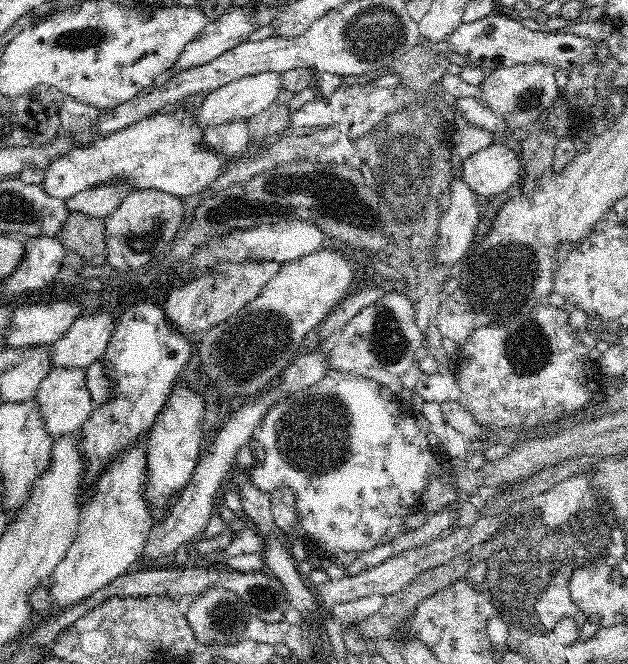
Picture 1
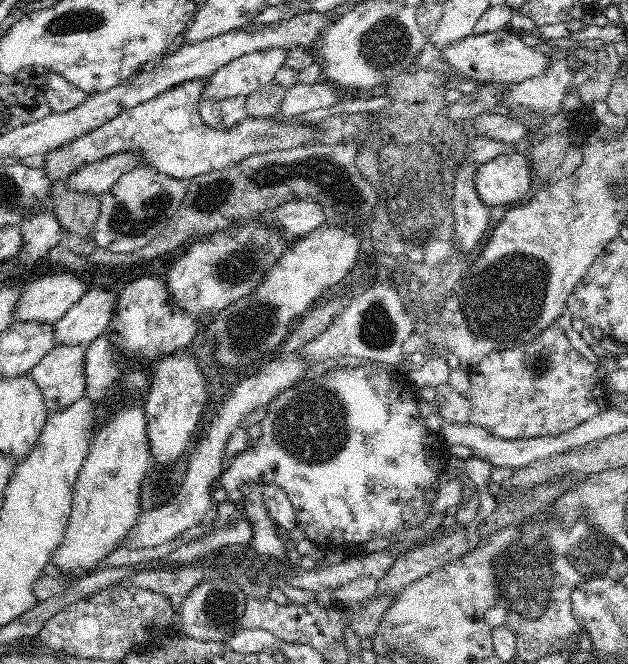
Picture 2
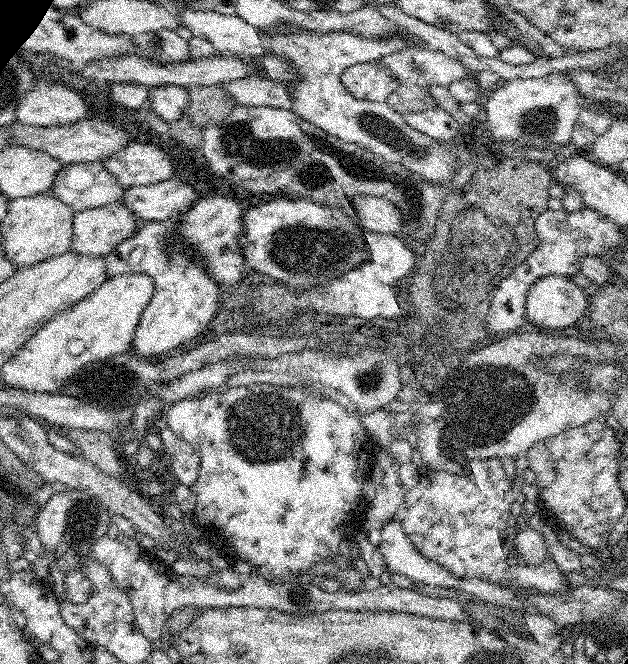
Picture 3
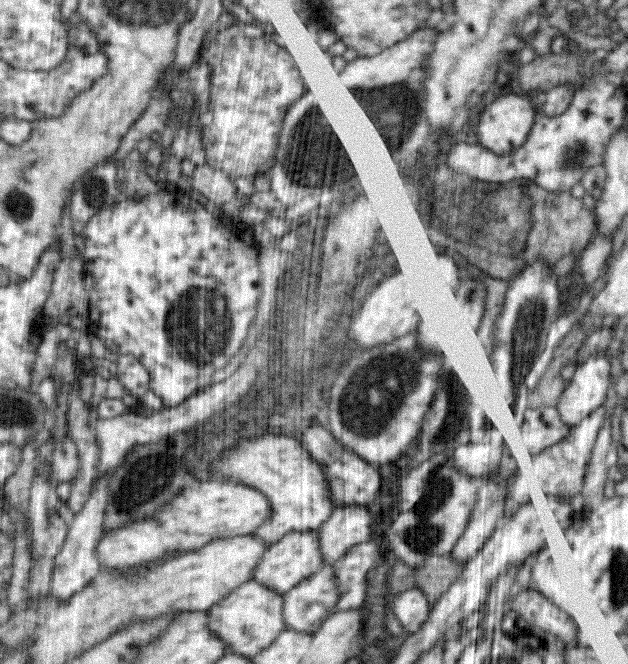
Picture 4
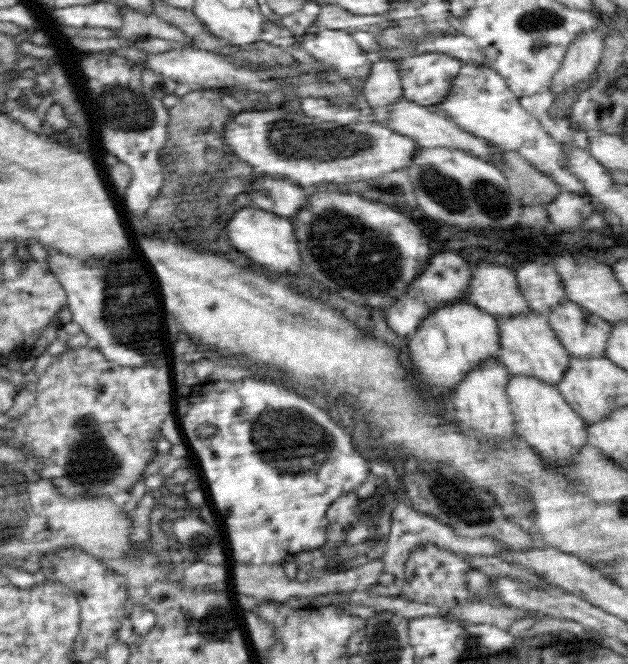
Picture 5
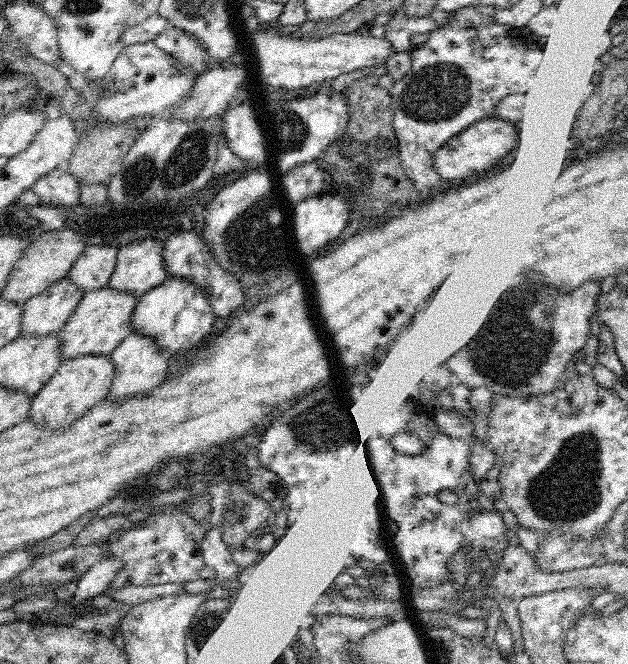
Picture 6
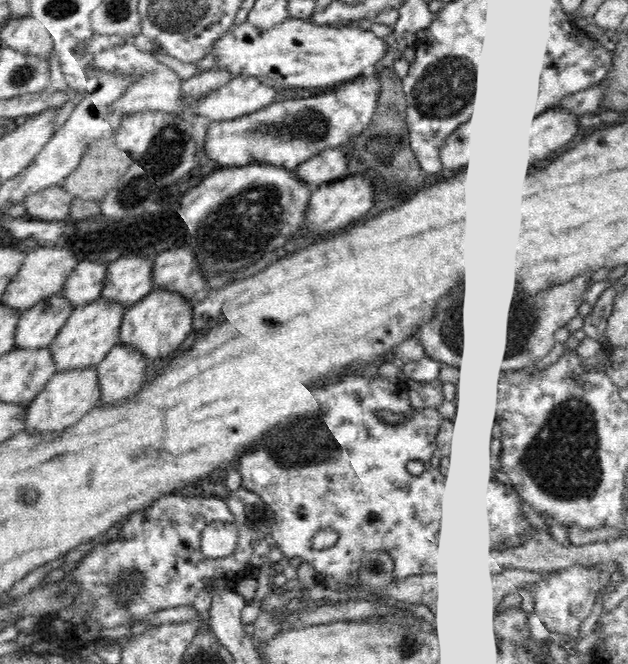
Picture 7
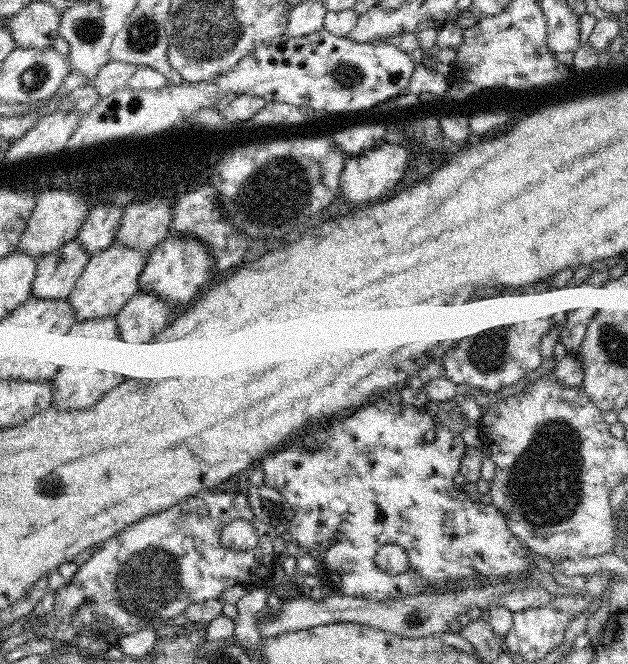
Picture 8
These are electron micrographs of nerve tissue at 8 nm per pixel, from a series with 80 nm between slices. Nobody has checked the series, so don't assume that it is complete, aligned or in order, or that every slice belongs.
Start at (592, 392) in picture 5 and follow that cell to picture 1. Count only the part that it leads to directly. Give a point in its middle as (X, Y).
(21, 450)

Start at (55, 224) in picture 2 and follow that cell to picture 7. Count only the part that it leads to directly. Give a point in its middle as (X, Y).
(52, 205)

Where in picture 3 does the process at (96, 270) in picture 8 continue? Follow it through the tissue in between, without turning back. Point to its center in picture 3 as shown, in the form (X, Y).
(98, 232)

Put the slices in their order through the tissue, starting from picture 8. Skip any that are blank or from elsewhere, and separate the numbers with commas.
8, 7, 6, 5, 4, 3, 2, 1

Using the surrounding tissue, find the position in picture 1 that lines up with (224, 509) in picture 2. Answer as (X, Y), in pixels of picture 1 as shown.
(231, 524)

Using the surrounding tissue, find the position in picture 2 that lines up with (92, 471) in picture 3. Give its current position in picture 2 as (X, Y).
(202, 567)

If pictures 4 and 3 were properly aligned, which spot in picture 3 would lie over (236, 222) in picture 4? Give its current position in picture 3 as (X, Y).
(374, 463)

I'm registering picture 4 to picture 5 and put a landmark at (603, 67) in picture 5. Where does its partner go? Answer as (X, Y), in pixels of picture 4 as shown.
(556, 648)

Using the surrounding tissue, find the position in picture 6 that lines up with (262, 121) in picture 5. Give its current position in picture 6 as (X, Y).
(299, 109)

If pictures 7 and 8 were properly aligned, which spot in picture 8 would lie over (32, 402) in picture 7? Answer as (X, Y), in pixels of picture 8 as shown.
(49, 387)

